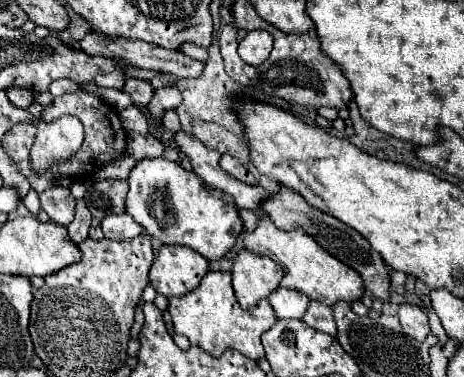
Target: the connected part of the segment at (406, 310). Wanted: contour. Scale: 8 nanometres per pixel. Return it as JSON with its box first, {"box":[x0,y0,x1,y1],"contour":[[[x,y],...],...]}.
{"box":[397,302,431,342],"contour":[[[411,302],[401,304],[397,316],[401,320],[401,326],[403,326],[405,334],[419,340],[419,342],[431,332],[429,324],[427,324],[427,314],[417,304],[411,304]]]}

